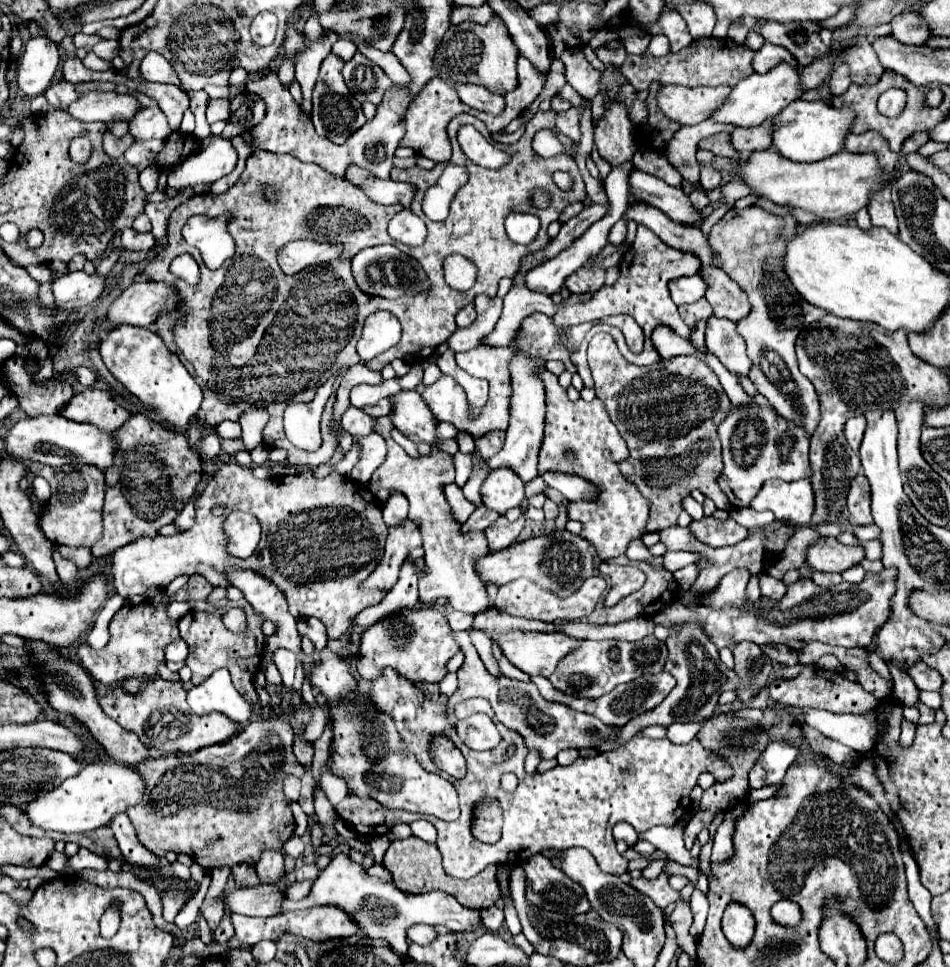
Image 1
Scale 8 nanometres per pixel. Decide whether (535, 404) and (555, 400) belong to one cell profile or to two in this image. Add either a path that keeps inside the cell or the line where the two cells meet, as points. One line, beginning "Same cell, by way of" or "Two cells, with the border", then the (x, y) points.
Two cells, with the border (539, 475), (538, 454), (544, 437), (546, 403), (544, 394), (544, 383), (541, 382), (540, 378), (537, 377), (535, 367), (544, 365)

